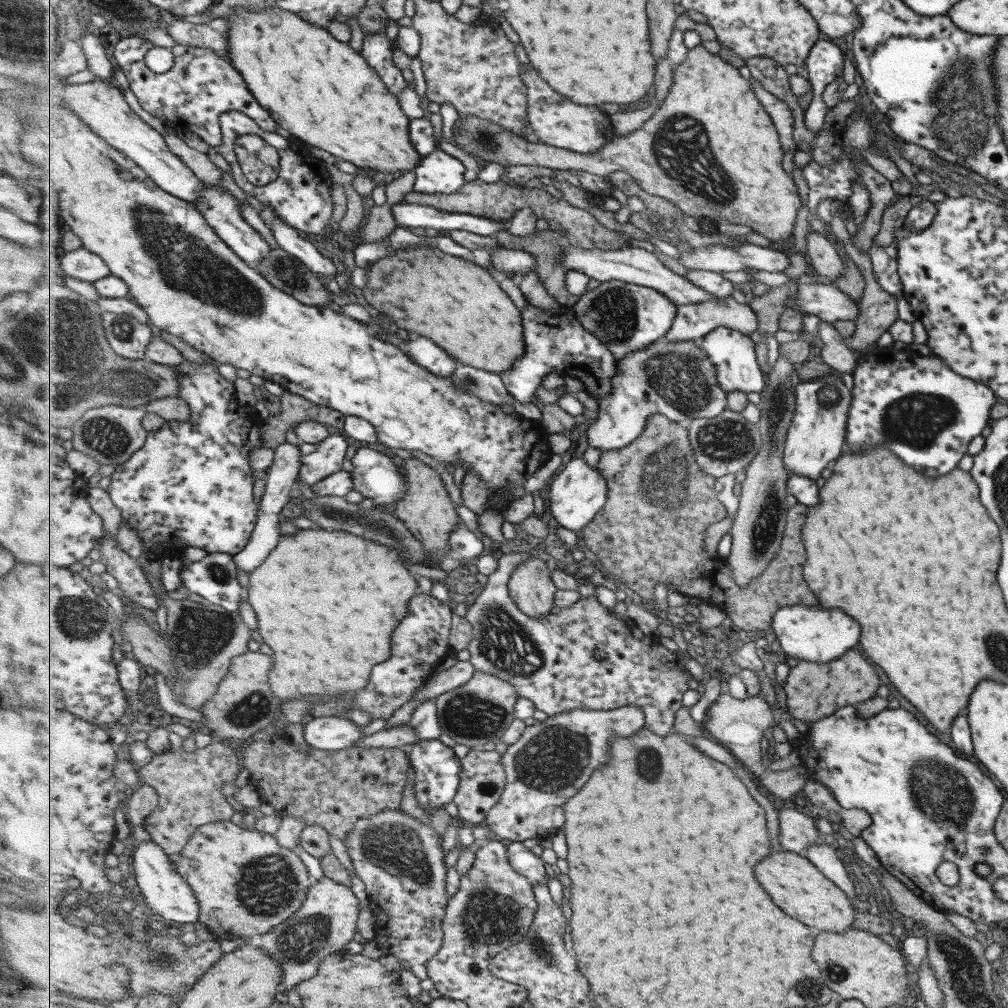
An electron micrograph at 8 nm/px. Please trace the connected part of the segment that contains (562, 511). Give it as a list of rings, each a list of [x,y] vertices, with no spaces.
[[[584,457],[573,458],[551,485],[550,507],[552,515],[560,526],[575,533],[591,524],[610,500],[611,488],[608,480],[597,468],[592,468]]]

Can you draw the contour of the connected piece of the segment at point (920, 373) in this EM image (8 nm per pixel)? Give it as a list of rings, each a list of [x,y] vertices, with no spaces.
[[[884,349],[871,352],[858,361],[857,367],[853,370],[852,374],[854,400],[850,408],[848,438],[846,439],[845,450],[848,452],[858,452],[874,445],[884,445],[890,449],[890,452],[896,452],[896,456],[900,456],[906,464],[918,468],[918,472],[922,470],[924,476],[930,476],[932,478],[936,478],[936,476],[940,476],[940,474],[948,474],[948,472],[952,472],[954,468],[957,468],[961,458],[967,454],[968,444],[970,444],[973,438],[982,434],[984,427],[990,423],[992,407],[1000,401],[992,392],[991,388],[984,386],[984,384],[980,382],[956,374],[938,355],[919,355],[909,349],[902,351]]]

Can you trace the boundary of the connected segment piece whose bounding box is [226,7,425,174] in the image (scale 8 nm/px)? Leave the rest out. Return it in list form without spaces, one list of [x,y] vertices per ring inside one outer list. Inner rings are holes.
[[[234,7],[234,13],[228,19],[228,30],[226,31],[228,42],[230,42],[229,56],[232,62],[243,73],[247,83],[251,86],[252,92],[255,92],[256,98],[269,110],[272,117],[284,128],[287,129],[296,140],[307,144],[309,147],[318,147],[324,149],[334,156],[339,156],[343,160],[348,160],[356,164],[360,168],[366,167],[366,170],[378,170],[384,174],[402,174],[406,170],[417,169],[425,156],[416,148],[411,135],[411,117],[403,110],[402,100],[400,96],[391,91],[391,88],[380,76],[380,73],[368,62],[358,50],[354,50],[348,43],[336,39],[328,28],[324,28],[319,24],[312,24],[310,21],[304,20],[303,17],[296,15],[286,9],[278,7],[270,7],[262,9],[256,13],[252,9],[246,7]]]

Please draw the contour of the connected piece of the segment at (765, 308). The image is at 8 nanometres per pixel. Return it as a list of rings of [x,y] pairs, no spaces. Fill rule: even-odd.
[[[782,285],[774,288],[767,296],[758,296],[753,299],[753,309],[758,313],[761,322],[759,330],[762,334],[776,336],[776,332],[781,329],[783,312],[787,310],[786,300],[795,290],[794,286]]]

